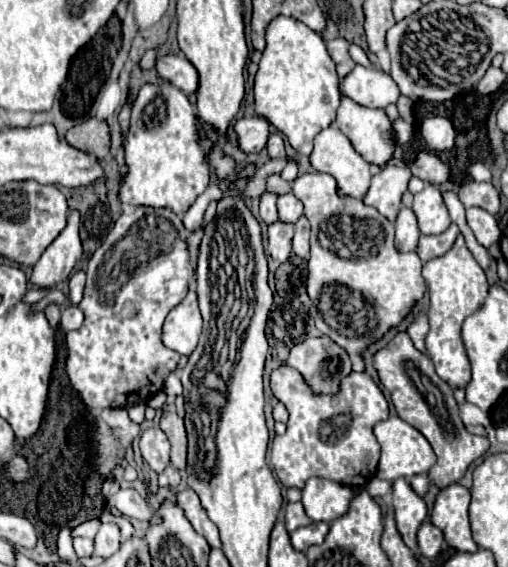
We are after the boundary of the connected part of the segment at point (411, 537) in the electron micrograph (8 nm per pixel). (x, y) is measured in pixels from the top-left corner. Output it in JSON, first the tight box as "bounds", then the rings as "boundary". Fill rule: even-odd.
{"bounds":[392,477,428,551],"boundary":[[[400,477],[392,481],[392,507],[394,507],[396,525],[404,543],[412,551],[416,551],[416,531],[428,515],[424,499],[414,493],[414,489],[406,479]]]}

